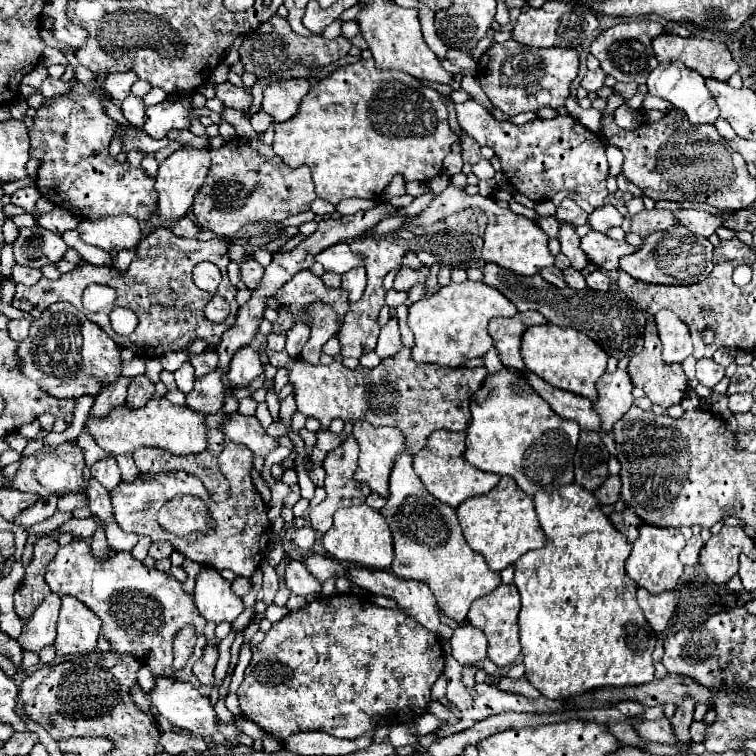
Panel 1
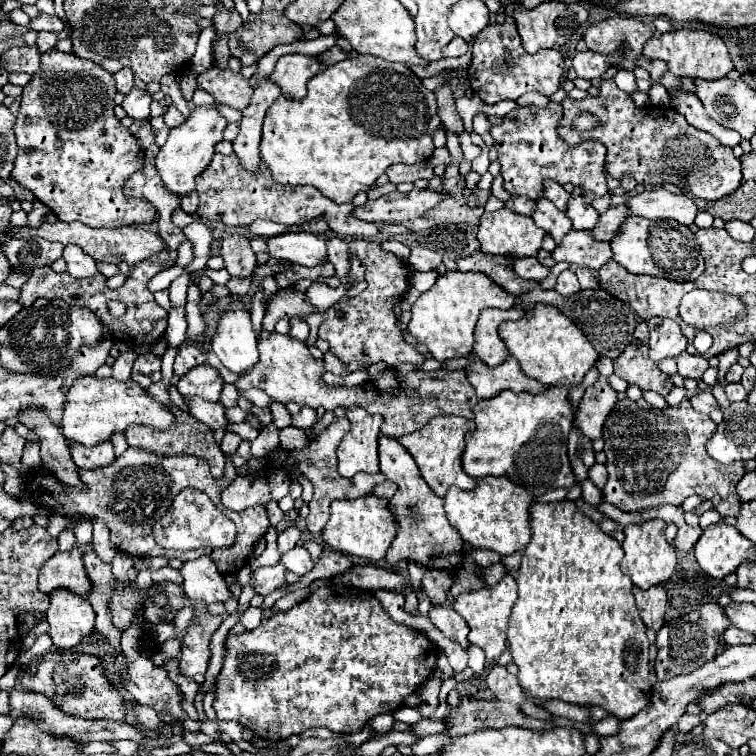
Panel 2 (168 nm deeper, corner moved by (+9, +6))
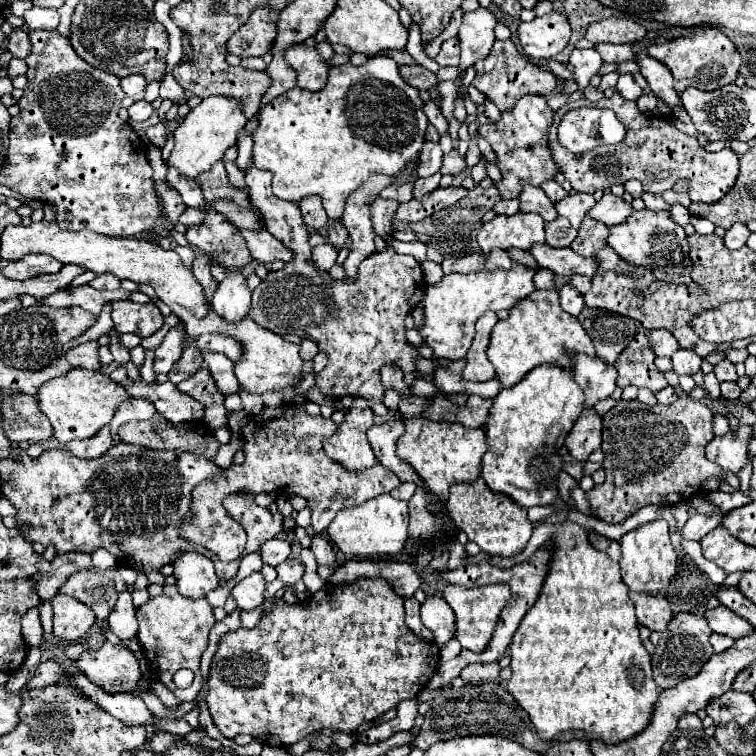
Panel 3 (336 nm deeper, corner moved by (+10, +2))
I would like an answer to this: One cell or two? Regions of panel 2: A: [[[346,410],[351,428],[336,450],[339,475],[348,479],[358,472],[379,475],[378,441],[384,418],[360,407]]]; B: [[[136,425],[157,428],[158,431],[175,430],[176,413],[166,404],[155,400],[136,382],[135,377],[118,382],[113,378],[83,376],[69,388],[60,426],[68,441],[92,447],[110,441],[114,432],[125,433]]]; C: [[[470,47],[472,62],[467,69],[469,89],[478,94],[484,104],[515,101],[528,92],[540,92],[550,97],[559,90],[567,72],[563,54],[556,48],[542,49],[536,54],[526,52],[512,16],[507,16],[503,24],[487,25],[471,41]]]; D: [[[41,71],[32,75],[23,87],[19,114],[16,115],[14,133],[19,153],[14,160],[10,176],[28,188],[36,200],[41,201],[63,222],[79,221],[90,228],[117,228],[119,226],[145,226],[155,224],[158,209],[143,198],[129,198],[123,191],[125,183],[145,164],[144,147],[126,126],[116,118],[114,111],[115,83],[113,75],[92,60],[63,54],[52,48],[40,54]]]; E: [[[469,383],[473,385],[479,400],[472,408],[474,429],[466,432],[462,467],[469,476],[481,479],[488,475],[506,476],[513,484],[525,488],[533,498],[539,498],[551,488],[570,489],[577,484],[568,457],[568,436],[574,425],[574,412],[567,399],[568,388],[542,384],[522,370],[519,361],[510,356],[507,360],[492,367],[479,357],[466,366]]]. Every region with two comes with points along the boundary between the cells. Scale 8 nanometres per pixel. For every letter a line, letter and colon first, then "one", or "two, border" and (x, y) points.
A: one
B: one
C: one
D: one
E: two, border (548, 387), (546, 390), (538, 393), (502, 389), (492, 396), (479, 399)

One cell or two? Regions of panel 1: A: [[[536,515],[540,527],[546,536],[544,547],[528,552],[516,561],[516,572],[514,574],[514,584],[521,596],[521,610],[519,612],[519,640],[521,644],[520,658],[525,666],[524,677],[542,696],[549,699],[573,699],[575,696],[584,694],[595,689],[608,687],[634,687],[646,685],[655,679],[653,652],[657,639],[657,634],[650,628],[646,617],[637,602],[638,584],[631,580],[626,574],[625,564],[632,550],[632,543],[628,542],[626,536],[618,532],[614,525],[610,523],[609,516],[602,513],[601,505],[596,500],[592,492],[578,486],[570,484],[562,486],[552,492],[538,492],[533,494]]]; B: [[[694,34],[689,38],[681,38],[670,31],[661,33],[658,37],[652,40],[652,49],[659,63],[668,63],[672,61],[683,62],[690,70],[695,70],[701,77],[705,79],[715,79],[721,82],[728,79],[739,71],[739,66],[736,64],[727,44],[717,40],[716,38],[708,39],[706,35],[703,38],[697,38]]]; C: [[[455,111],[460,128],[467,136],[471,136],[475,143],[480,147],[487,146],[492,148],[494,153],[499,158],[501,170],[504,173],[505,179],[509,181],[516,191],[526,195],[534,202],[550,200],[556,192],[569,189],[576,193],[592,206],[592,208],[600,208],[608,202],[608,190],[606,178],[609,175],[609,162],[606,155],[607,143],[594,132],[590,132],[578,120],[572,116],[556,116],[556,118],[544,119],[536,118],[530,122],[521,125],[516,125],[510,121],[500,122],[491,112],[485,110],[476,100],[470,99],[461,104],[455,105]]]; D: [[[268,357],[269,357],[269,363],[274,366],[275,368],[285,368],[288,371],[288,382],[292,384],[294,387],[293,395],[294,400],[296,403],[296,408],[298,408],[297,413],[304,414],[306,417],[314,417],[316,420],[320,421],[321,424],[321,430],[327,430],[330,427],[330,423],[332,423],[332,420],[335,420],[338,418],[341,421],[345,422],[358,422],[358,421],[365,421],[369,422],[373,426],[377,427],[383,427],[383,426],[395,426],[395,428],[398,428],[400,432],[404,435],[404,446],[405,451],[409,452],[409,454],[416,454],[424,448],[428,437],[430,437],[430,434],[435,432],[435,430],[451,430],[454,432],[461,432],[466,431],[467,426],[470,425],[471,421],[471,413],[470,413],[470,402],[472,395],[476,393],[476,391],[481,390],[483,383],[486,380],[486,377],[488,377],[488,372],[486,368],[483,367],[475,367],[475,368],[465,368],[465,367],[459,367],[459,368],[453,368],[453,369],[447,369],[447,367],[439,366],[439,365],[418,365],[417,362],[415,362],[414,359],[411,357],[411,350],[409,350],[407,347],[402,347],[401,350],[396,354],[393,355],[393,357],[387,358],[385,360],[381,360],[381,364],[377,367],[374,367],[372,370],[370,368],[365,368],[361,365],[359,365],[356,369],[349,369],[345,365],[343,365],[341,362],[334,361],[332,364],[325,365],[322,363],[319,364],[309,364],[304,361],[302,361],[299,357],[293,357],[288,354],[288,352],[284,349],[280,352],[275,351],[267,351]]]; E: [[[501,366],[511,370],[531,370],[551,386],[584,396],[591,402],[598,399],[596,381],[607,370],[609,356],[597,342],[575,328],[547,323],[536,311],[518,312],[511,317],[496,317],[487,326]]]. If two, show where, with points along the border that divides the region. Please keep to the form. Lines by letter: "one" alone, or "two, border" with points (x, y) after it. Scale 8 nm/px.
A: one
B: one
C: one
D: one
E: two, border (546, 323), (530, 325), (521, 336), (519, 353), (525, 368)

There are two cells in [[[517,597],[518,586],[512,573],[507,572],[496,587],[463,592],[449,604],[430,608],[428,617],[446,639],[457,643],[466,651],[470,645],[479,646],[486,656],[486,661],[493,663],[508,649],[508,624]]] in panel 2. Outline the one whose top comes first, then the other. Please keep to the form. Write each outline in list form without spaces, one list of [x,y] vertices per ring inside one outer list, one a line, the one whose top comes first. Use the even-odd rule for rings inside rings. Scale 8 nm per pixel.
[[[507,572],[496,587],[463,592],[457,598],[452,599],[451,605],[457,615],[461,615],[469,625],[468,639],[470,645],[479,646],[483,650],[488,663],[496,662],[499,656],[508,649],[508,624],[517,597],[518,586],[512,573]]]
[[[451,603],[430,609],[428,617],[431,623],[443,633],[446,639],[457,643],[461,649],[467,651],[470,647],[468,639],[470,628],[465,619],[461,615],[457,615]]]

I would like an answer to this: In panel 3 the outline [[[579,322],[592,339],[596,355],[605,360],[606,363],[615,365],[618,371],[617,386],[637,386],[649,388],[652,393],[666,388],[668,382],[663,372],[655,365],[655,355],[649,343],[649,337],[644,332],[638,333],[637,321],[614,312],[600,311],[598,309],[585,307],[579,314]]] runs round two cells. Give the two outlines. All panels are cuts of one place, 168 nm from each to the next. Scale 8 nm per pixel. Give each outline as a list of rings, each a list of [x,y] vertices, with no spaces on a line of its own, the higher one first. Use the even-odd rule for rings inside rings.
[[[588,307],[579,314],[579,322],[592,339],[596,355],[611,365],[638,333],[636,320]]]
[[[644,332],[634,335],[620,357],[615,362],[618,371],[617,386],[637,386],[649,388],[652,393],[666,388],[668,382],[663,372],[660,372],[655,365],[655,355],[649,343],[649,337]]]

